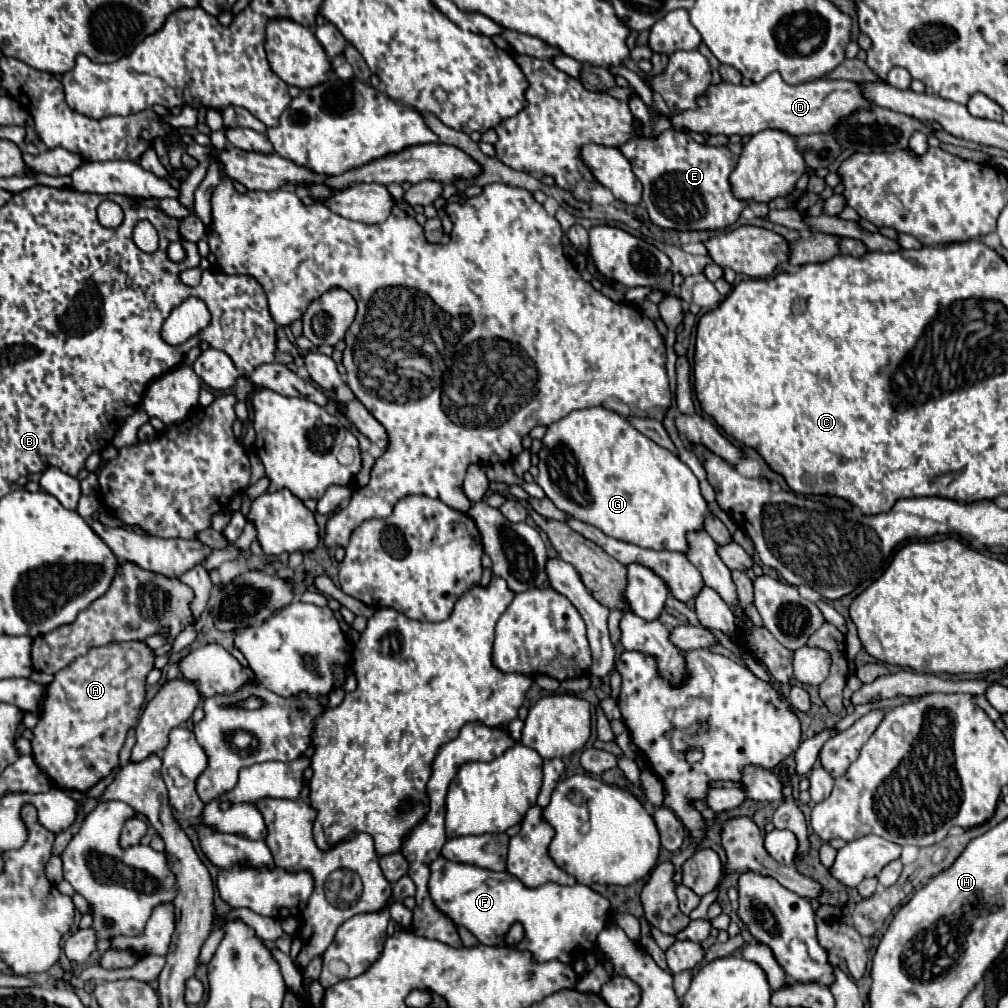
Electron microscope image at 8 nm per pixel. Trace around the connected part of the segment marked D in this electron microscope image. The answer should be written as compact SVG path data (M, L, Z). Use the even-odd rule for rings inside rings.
M771 72L765 80L761 80L761 82L755 82L755 84L749 84L749 86L745 86L745 84L729 84L729 82L721 82L721 84L711 84L701 96L697 96L695 98L695 110L685 110L685 112L677 112L677 114L673 114L673 112L669 112L669 108L667 108L667 104L665 104L665 100L663 100L663 96L657 92L657 90L653 90L651 86L649 86L649 90L651 90L651 96L653 96L653 104L649 106L649 114L651 114L651 120L653 118L667 118L669 122L671 122L671 128L673 130L677 130L677 132L695 132L695 134L723 134L723 136L735 136L735 134L739 134L739 136L753 136L753 134L757 134L757 132L761 132L761 130L783 130L783 132L789 132L791 136L801 136L801 134L815 134L815 132L829 132L835 124L839 124L847 114L851 114L851 112L855 112L855 110L859 110L859 108L869 108L871 104L863 98L863 94L861 94L861 90L859 90L859 84L857 82L847 82L847 80L815 80L815 82L809 82L809 84L797 84L797 86L791 86L791 84L787 84L783 78L781 78L781 74L779 72Z

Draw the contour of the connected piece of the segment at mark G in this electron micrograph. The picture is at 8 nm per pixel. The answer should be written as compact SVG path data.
M601 406L581 408L549 424L541 442L543 448L539 450L537 484L559 510L599 528L611 538L631 542L641 548L687 552L685 532L699 530L703 526L707 502L701 496L699 480L675 454L643 436L627 418Z

